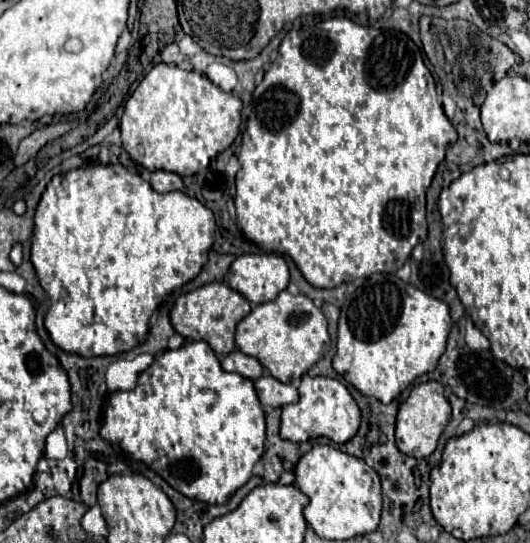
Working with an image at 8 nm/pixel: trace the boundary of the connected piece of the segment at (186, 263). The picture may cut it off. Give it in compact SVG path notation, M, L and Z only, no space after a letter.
M87 164L87 166L73 168L65 174L53 176L37 204L35 230L33 230L33 238L31 238L31 262L35 266L35 272L37 272L37 278L43 286L43 290L49 294L49 300L51 300L51 308L45 316L45 328L51 334L51 340L61 350L73 352L73 354L79 354L85 358L129 352L131 348L135 348L137 344L141 344L145 340L149 318L155 312L155 308L161 304L163 296L169 294L173 288L187 284L201 272L203 264L207 262L209 248L213 246L213 232L215 232L213 212L207 206L203 206L197 198L191 198L183 192L165 192L165 194L155 192L147 180L143 180L139 174L131 174L123 164Z

